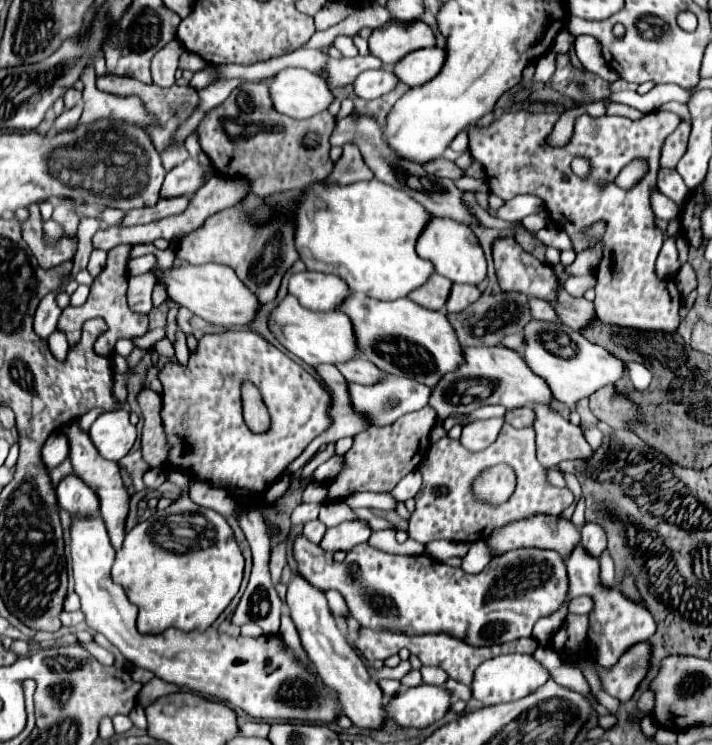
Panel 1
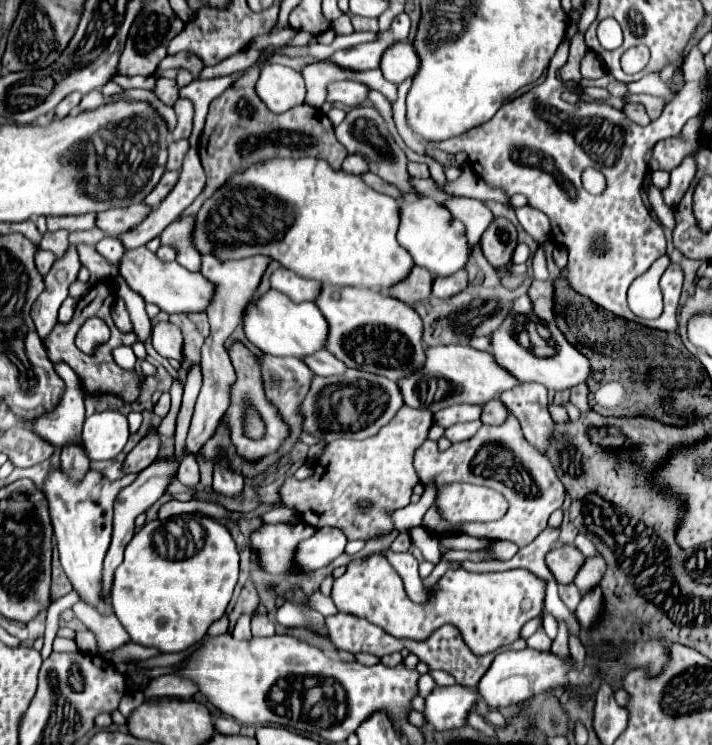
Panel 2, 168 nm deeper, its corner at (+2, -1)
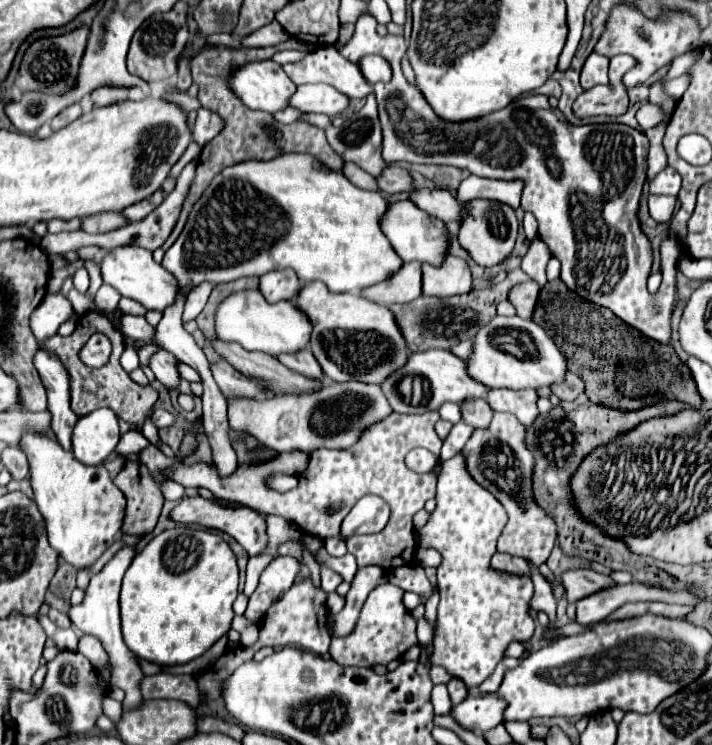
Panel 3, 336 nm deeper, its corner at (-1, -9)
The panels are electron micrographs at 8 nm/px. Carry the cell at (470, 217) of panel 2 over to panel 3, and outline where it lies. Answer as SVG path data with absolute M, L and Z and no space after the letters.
M412 188L408 198L418 208L422 208L428 214L440 218L442 222L448 222L448 220L460 222L462 204L458 204L456 198L448 190L438 190L438 188Z

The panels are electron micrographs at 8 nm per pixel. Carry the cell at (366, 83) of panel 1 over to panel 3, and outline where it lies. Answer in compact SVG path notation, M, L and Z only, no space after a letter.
M302 84L290 98L290 108L300 112L320 112L336 116L348 106L348 98L328 84Z

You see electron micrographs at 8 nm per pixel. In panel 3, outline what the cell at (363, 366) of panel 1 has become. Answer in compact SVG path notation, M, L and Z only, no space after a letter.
M304 348L302 352L294 352L294 354L282 354L282 356L278 356L278 360L294 372L302 372L304 376L314 378L314 380L324 380L324 374L322 374L314 354L308 348Z

